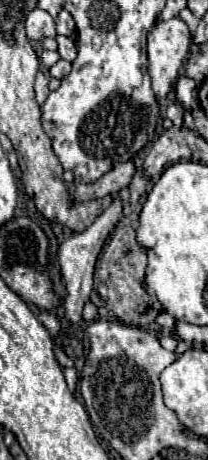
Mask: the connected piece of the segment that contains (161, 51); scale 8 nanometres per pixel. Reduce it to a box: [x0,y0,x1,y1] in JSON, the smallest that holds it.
[147,16,191,98]

